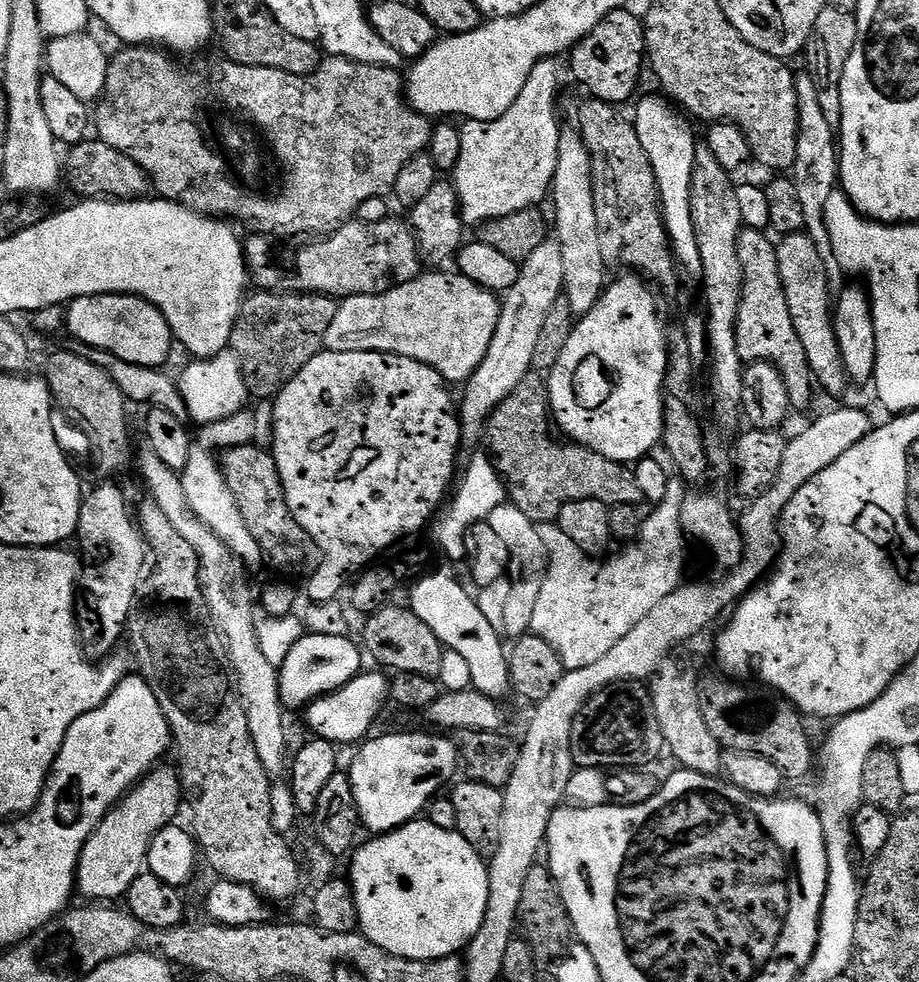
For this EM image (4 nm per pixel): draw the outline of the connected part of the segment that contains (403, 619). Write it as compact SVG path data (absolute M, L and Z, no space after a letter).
M385 606L367 617L368 625L364 628L364 640L362 639L367 655L369 652L378 663L385 664L380 666L385 669L392 668L393 673L409 672L433 678L439 677L446 649L434 634L434 630L430 630L430 626L422 622L422 618L413 614L411 607L392 607Z

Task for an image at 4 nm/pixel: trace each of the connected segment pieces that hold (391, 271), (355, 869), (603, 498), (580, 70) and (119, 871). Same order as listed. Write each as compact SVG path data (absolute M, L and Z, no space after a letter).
M353 218L348 223L328 236L317 239L317 244L308 244L296 256L296 264L289 268L272 268L273 241L264 234L252 234L244 244L244 255L250 273L250 280L262 292L315 292L318 296L347 298L349 296L377 296L389 292L391 288L402 286L415 280L418 275L418 249L416 237L412 235L411 227L395 218L366 222Z
M427 818L410 820L408 823L403 824L402 827L395 828L393 832L377 835L375 838L372 838L369 844L362 844L355 849L354 855L351 857L353 860L350 883L352 893L356 899L356 905L358 906L359 931L364 937L370 942L374 942L374 946L378 946L398 958L406 958L407 960L441 960L447 956L463 953L478 934L478 930L486 918L486 906L488 905L488 864L485 857L476 852L474 846L470 846L470 842L466 842L466 838L462 838L459 832L442 830L442 826L434 826Z
M512 395L507 398L505 401L500 403L493 414L488 419L487 427L483 433L483 439L488 442L486 445L487 451L491 455L491 460L493 464L499 469L499 474L501 479L504 482L505 487L507 488L507 495L510 497L510 503L513 504L518 510L522 510L522 514L526 514L526 518L535 520L537 525L546 524L552 521L555 521L559 517L560 512L568 505L570 502L582 502L583 500L597 500L600 504L607 504L609 506L614 504L639 504L643 505L645 503L644 495L642 490L638 490L638 482L636 481L635 471L627 464L620 464L616 460L611 460L606 458L602 454L598 454L594 450L589 448L583 448L580 444L574 444L571 442L565 442L563 439L555 440L552 437L552 432L554 433L554 421L549 414L547 409L541 408L534 402L524 400L520 398L521 396Z
M622 7L606 14L606 18L602 18L586 38L579 40L570 53L573 78L588 91L591 99L613 106L624 106L628 99L631 101L637 95L640 75L646 72L644 22L639 15L628 11L627 7Z
M157 766L140 781L139 784L124 795L123 800L112 811L107 812L104 821L94 830L94 834L86 842L84 854L80 858L78 869L79 895L89 896L92 902L116 902L116 899L127 897L132 883L145 871L148 863L148 852L152 849L154 838L164 828L173 823L172 820L182 812L182 785L180 773L175 767Z

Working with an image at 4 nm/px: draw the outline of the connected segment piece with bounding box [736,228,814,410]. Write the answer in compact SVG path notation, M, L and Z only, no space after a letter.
M744 228L738 238L738 262L742 262L742 302L738 306L736 341L738 354L745 365L764 360L782 374L786 394L790 394L792 408L808 408L812 404L814 377L810 362L806 362L806 350L794 330L790 319L790 306L786 306L786 290L782 290L782 274L778 274L776 244L764 237L758 228Z

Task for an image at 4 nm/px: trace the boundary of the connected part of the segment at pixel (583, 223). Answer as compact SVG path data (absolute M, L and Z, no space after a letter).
M561 131L558 146L558 166L552 179L550 200L556 203L554 236L560 241L564 267L563 295L568 297L570 310L577 318L585 316L604 295L606 265L598 246L598 214L594 214L592 189L592 159L579 131Z

